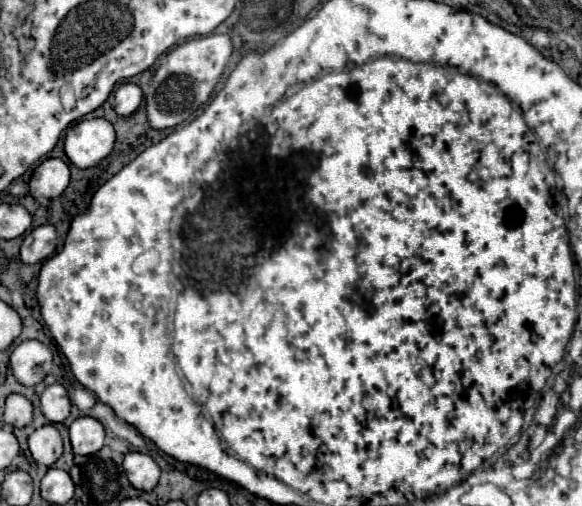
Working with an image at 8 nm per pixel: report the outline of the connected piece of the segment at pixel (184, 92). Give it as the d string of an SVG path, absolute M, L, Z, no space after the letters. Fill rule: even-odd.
M208 35L186 41L172 49L160 63L150 89L146 93L146 113L148 123L154 129L170 129L176 127L196 115L210 99L228 59L232 55L232 41L228 35Z

